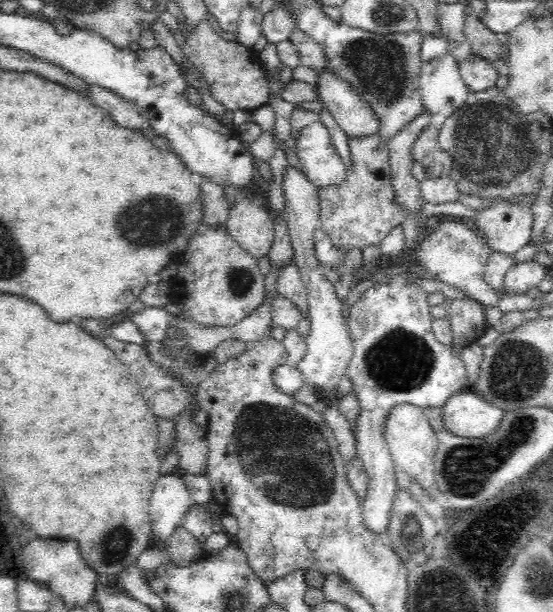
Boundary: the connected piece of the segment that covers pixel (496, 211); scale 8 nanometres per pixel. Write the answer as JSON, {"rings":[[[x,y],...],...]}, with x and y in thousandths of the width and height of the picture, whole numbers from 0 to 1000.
{"rings":[[[944,319],[944,325],[929,328],[893,328],[882,338],[864,342],[857,355],[850,355],[850,368],[872,384],[886,407],[904,410],[908,417],[933,417],[944,404],[962,397],[966,384],[966,328],[969,319]]]}

